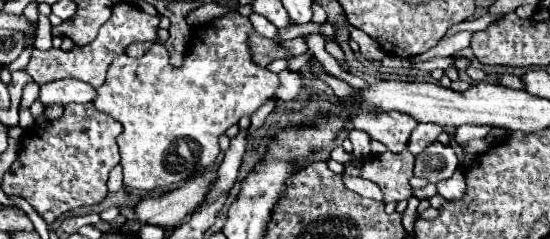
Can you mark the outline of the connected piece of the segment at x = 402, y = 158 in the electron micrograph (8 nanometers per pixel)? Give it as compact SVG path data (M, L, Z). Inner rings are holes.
M404 150L400 154L378 154L362 164L364 176L376 182L384 192L384 202L402 202L412 196L408 180L412 178L414 156Z

